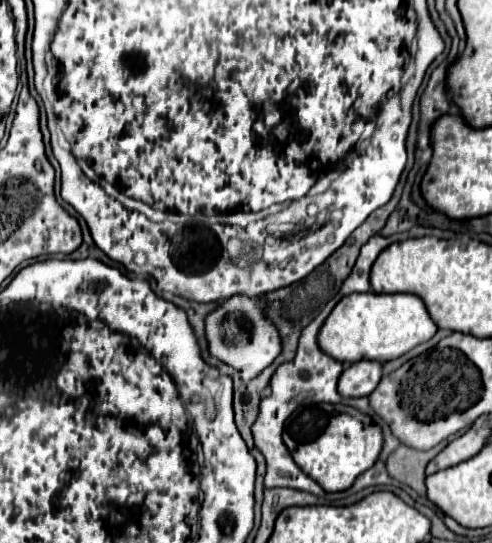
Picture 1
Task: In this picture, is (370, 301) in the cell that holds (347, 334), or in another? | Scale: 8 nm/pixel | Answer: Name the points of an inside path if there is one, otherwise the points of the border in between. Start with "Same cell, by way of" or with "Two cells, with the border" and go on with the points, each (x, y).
Same cell, by way of (353, 314)

